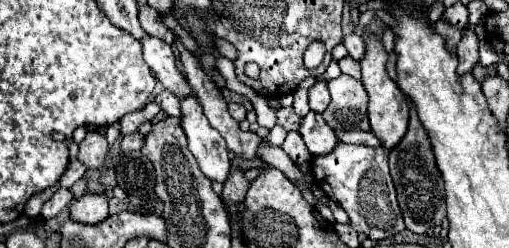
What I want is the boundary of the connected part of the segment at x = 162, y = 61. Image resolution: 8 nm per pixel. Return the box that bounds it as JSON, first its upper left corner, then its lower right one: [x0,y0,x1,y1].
[140,34,194,96]

